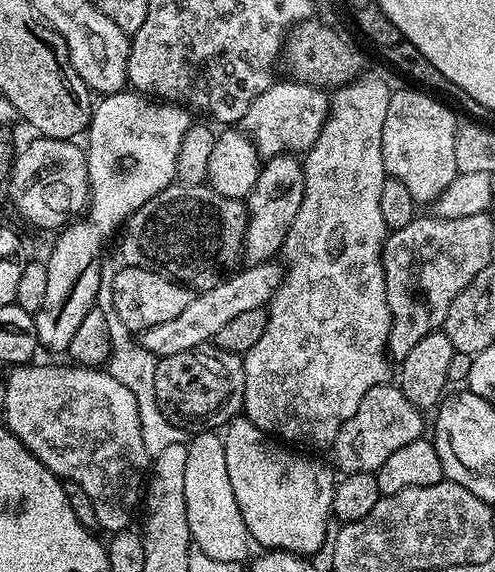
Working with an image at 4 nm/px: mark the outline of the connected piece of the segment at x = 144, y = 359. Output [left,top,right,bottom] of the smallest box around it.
[95,264,186,457]

